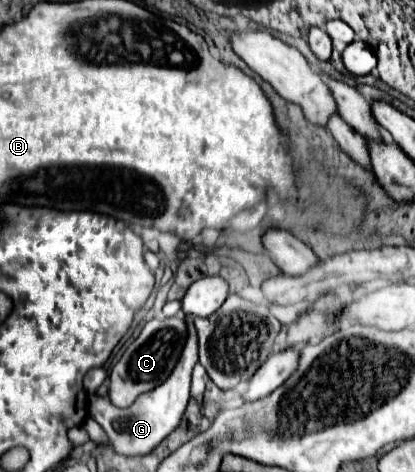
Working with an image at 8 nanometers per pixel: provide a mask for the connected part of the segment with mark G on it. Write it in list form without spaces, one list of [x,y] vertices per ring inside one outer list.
[[[187,320],[187,328],[189,328],[189,338],[183,348],[183,354],[181,354],[175,370],[171,372],[171,376],[161,386],[157,386],[151,392],[141,394],[129,408],[117,408],[107,398],[93,394],[93,410],[95,410],[93,420],[101,424],[101,428],[105,430],[105,434],[109,438],[109,444],[113,446],[113,450],[117,454],[123,454],[123,456],[151,454],[151,450],[155,450],[155,446],[159,446],[159,442],[163,442],[163,438],[167,438],[179,426],[179,422],[185,414],[187,402],[189,402],[191,372],[193,372],[193,366],[197,364],[195,328],[189,320]]]

